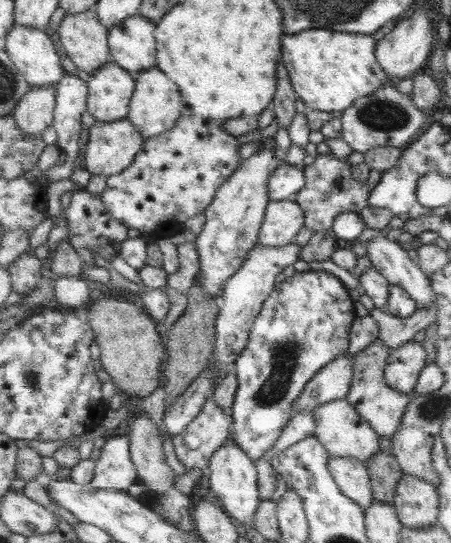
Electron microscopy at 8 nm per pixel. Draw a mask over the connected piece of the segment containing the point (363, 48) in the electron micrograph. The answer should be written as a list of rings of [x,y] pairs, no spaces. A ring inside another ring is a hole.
[[[325,29],[303,30],[283,36],[283,60],[294,89],[306,110],[341,112],[342,114],[363,96],[371,96],[391,81],[379,64],[378,43],[371,35]]]

